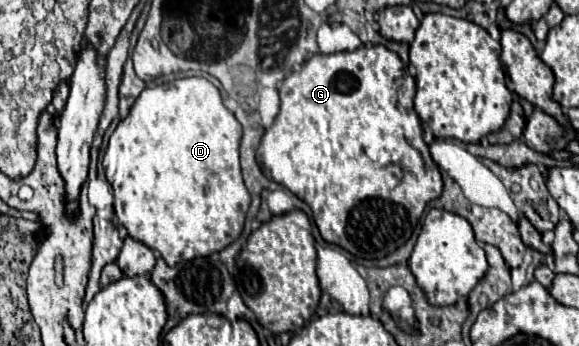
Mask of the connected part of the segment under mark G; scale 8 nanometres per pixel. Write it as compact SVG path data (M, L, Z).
M362 46L354 52L316 54L308 62L304 62L298 72L292 72L280 86L280 114L276 116L272 128L266 130L262 142L256 150L258 166L262 168L262 172L270 180L282 184L284 188L288 188L292 194L296 194L300 200L304 200L310 206L314 222L316 222L322 238L328 244L338 244L344 250L348 250L352 256L378 260L378 258L392 254L396 248L400 248L412 236L412 230L416 228L426 204L442 194L440 170L434 164L430 150L422 138L422 122L412 106L414 94L416 94L416 80L410 76L410 72L408 72L406 64L400 60L400 56L384 46Z

